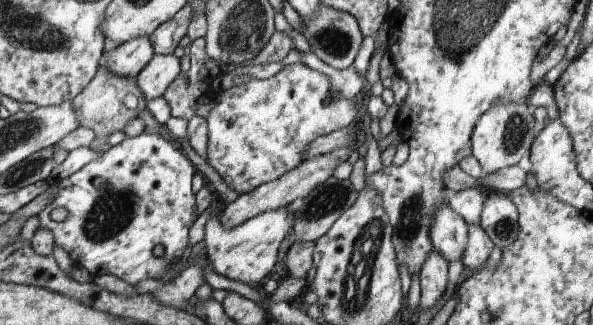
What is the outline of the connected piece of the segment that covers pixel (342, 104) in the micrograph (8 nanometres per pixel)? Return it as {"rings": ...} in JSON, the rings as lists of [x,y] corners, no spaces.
{"rings":[[[304,62],[285,65],[269,79],[255,79],[236,85],[213,98],[216,106],[207,118],[207,161],[225,183],[239,194],[248,193],[300,165],[307,159],[307,155],[304,156],[303,153],[311,141],[358,122],[360,109],[357,98],[334,97],[329,77],[309,68]]]}

